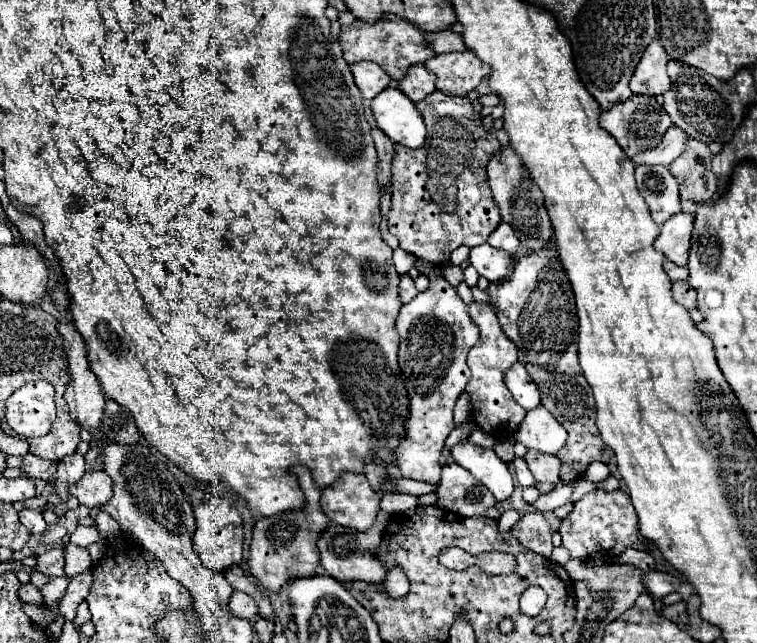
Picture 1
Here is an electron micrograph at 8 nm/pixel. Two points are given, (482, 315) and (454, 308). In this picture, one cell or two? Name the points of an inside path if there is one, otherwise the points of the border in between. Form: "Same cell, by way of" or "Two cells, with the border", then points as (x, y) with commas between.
Two cells, with the border (470, 369), (467, 365), (467, 355), (470, 348), (473, 348), (474, 344), (478, 341), (480, 329), (470, 318), (467, 305)

